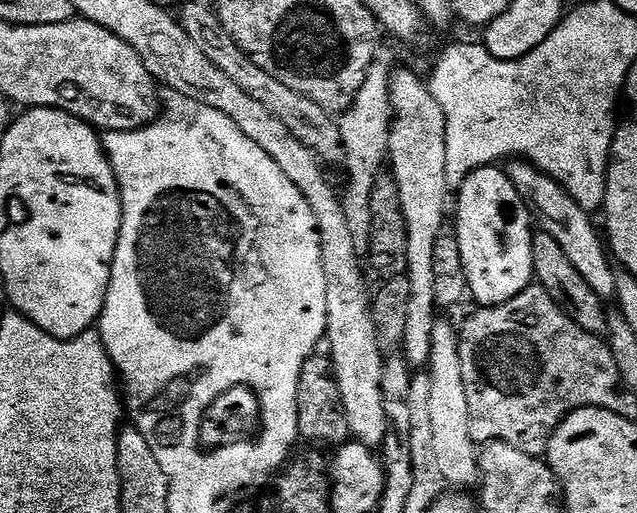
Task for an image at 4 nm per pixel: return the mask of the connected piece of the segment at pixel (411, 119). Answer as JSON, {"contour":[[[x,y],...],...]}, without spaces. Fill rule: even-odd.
{"contour":[[[401,69],[397,74],[392,74],[389,98],[393,108],[393,133],[389,136],[391,169],[393,165],[391,176],[399,187],[403,219],[407,219],[407,276],[411,283],[411,311],[407,317],[403,357],[410,366],[425,367],[428,366],[431,355],[431,335],[435,320],[435,243],[439,243],[439,235],[446,232],[445,208],[448,205],[450,208],[451,205],[451,190],[447,183],[447,123],[443,107],[435,103],[428,84],[424,80],[420,81],[409,69]]]}

